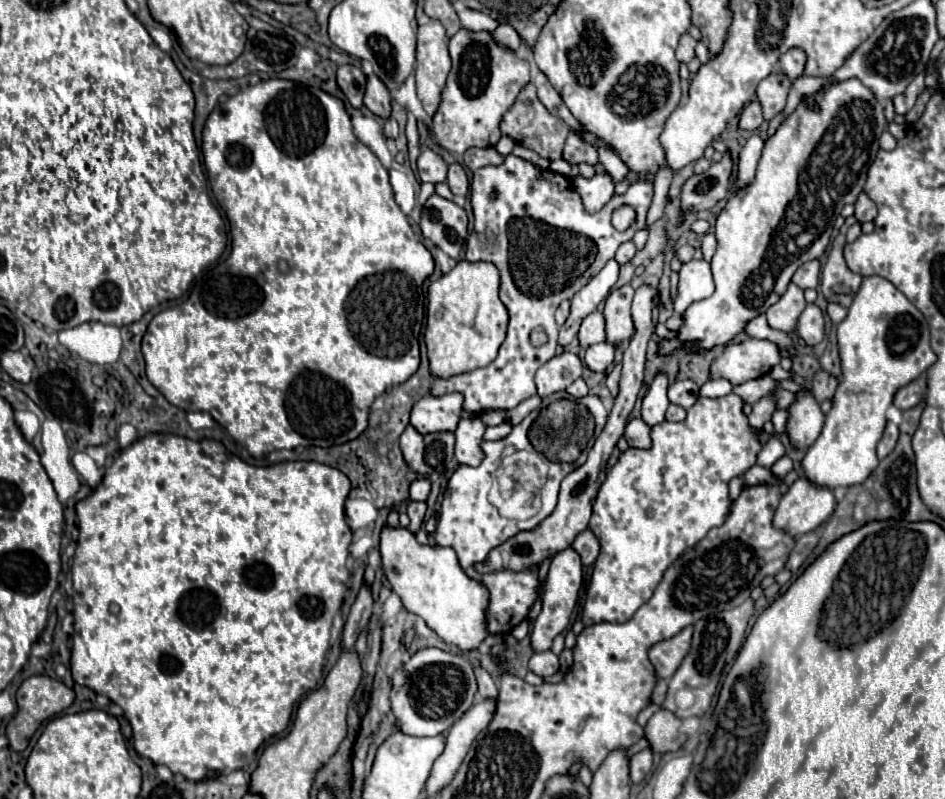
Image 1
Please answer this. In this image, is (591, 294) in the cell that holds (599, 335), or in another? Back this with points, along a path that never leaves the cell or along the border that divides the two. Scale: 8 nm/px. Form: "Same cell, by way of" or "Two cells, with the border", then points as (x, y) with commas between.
Two cells, with the border (576, 339), (579, 333), (579, 328), (583, 323), (583, 320), (589, 314), (591, 314), (591, 312), (594, 312), (597, 309)

